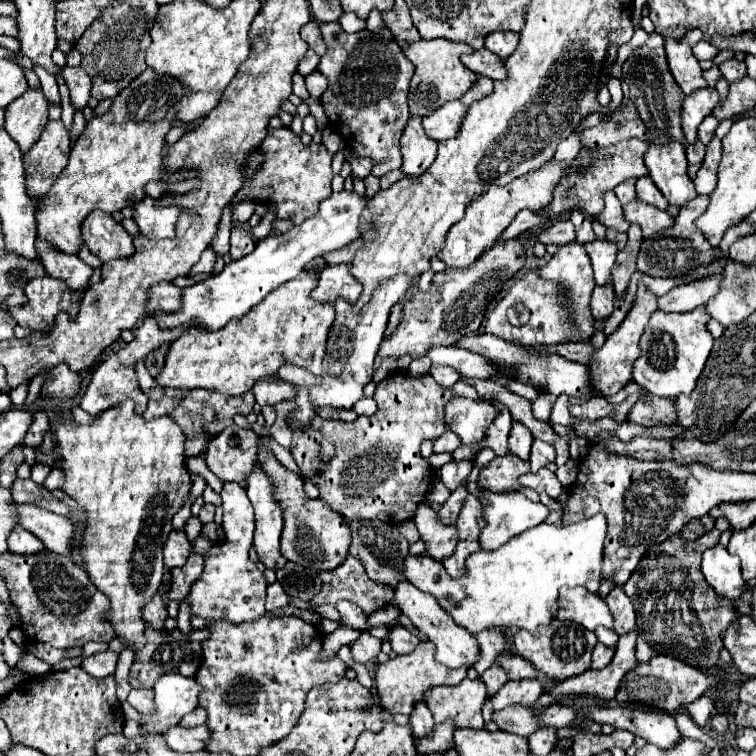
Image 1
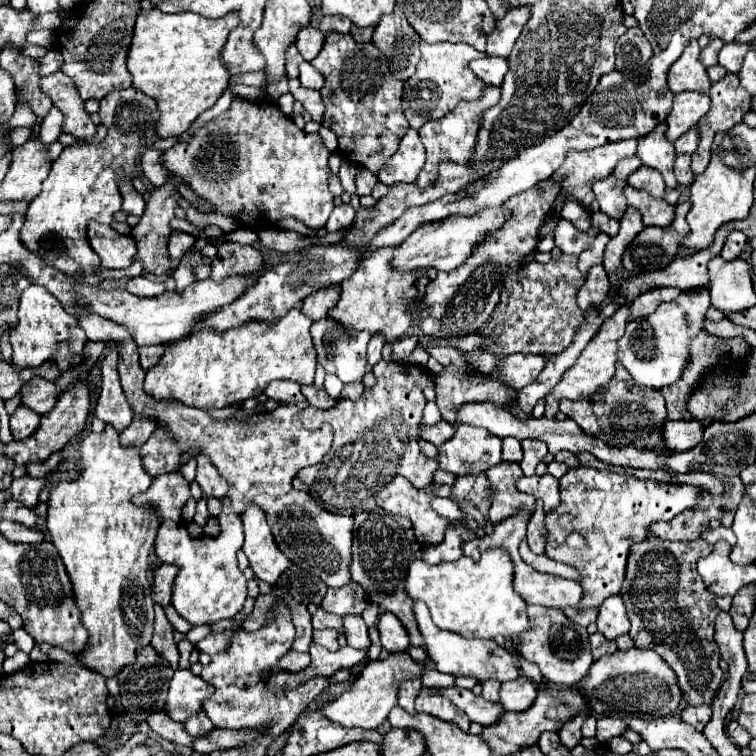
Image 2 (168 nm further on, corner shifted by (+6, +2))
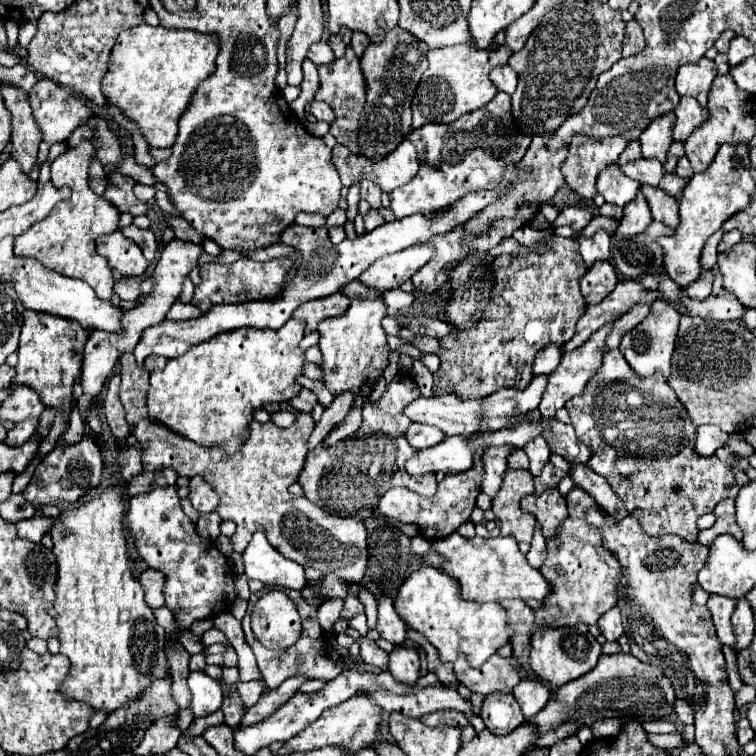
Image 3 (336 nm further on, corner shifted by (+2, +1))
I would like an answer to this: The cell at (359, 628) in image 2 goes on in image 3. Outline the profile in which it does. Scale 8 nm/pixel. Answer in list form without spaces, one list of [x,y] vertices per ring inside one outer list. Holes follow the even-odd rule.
[[[360,636],[356,642],[360,644],[360,656],[362,656],[364,662],[374,664],[374,666],[388,664],[388,652],[384,652],[382,648],[378,648],[374,640],[370,640],[368,636]]]

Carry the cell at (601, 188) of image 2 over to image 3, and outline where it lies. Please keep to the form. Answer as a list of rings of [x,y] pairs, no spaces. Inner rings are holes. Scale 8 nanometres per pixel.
[[[612,164],[598,176],[596,188],[598,194],[606,198],[606,202],[624,208],[636,196],[640,184],[632,178],[626,178],[626,174],[622,174],[618,164]]]

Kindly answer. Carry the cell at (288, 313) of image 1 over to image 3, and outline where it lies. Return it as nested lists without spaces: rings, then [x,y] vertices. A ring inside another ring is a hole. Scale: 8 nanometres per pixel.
[[[290,318],[280,330],[232,330],[218,334],[218,338],[210,342],[192,346],[184,356],[168,360],[164,370],[154,370],[150,374],[148,416],[202,446],[218,444],[228,454],[234,454],[244,442],[252,410],[260,408],[264,402],[286,402],[302,390],[296,376],[304,374],[306,362],[304,350],[298,346],[304,338],[304,326],[302,320]]]

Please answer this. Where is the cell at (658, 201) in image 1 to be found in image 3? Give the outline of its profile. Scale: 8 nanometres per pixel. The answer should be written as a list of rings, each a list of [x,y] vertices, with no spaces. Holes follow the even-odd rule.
[[[640,158],[640,160],[634,160],[634,162],[628,162],[626,166],[622,166],[622,172],[632,178],[632,180],[638,180],[640,184],[648,184],[648,186],[658,186],[660,178],[664,176],[664,168],[662,168],[662,162],[658,162],[656,158],[652,160],[646,160],[646,158]]]

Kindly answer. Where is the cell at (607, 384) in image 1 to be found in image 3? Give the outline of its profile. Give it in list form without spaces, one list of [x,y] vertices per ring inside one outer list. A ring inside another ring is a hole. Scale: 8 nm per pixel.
[[[612,324],[602,326],[602,330],[594,332],[594,334],[590,336],[590,340],[586,340],[584,346],[580,346],[578,350],[566,352],[566,354],[562,356],[562,362],[558,364],[558,368],[548,376],[548,386],[546,386],[544,396],[542,396],[542,402],[540,402],[540,406],[538,406],[544,418],[554,418],[556,410],[564,408],[564,404],[566,404],[570,398],[582,394],[582,390],[586,388],[588,380],[600,370],[602,358],[604,358],[604,354],[606,354],[606,338],[608,338],[610,330],[612,330]]]

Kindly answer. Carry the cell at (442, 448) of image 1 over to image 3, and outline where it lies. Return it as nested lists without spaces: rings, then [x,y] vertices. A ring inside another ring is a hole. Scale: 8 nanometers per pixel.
[[[412,424],[406,432],[406,440],[422,450],[422,448],[430,448],[430,446],[436,446],[438,442],[442,442],[446,438],[446,434],[442,434],[442,430],[438,430],[436,426],[426,426],[426,424]]]

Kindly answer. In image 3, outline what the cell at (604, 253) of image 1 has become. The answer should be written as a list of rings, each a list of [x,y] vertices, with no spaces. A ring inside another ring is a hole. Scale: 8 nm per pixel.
[[[600,230],[592,238],[580,238],[580,254],[590,268],[598,260],[608,260],[610,258],[610,236]]]

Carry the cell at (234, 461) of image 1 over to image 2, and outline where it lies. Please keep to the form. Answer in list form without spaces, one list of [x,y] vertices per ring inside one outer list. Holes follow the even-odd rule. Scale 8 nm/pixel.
[[[198,455],[196,461],[198,461],[196,483],[204,491],[204,497],[216,497],[216,499],[226,497],[228,485],[226,481],[222,481],[222,477],[218,477],[218,471],[214,469],[214,465],[210,465],[210,461],[206,461],[206,457],[202,455]]]

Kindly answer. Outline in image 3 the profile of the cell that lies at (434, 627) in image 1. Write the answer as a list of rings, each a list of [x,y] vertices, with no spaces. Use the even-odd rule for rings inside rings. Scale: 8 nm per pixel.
[[[462,654],[454,660],[454,674],[460,684],[468,686],[472,692],[490,694],[490,692],[512,692],[512,688],[520,682],[520,672],[512,664],[510,658],[502,658],[494,654],[480,668],[470,666]]]

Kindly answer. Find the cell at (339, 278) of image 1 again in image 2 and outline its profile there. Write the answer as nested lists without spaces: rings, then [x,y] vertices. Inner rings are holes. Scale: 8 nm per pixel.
[[[340,287],[320,289],[318,293],[314,293],[314,295],[310,295],[310,297],[306,297],[306,299],[302,301],[300,311],[302,311],[306,317],[310,317],[312,321],[324,319],[324,317],[326,317],[326,311],[338,303],[338,297],[340,297]]]

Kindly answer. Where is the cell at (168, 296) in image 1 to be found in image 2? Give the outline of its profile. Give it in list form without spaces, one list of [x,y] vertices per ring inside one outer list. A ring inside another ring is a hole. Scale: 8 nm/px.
[[[134,277],[126,283],[126,291],[130,291],[132,295],[138,295],[138,297],[154,297],[154,295],[164,293],[164,285],[148,281],[144,277]]]

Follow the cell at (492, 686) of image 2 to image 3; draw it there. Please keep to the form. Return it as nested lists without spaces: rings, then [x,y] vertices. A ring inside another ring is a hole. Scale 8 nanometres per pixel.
[[[494,692],[484,698],[482,720],[494,734],[508,734],[524,722],[524,714],[512,694]]]

